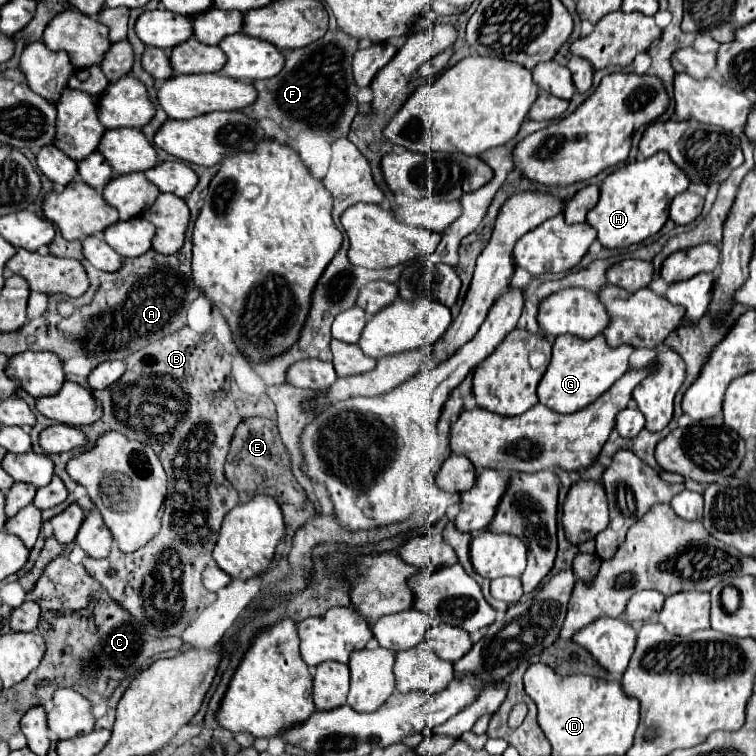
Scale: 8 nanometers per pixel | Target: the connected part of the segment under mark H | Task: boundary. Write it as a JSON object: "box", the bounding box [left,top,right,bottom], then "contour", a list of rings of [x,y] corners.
{"box":[587,152,691,248],"contour":[[[657,152],[647,160],[635,160],[617,168],[601,184],[601,198],[587,214],[587,222],[597,230],[597,238],[607,248],[625,248],[657,234],[669,218],[671,200],[689,188],[691,180],[669,160],[667,152]]]}

